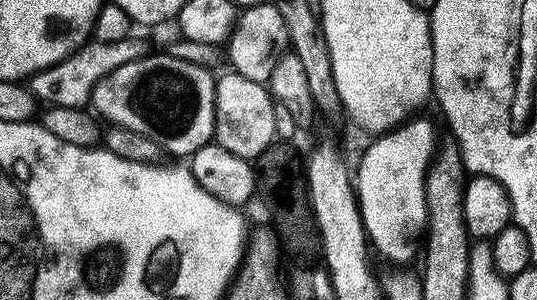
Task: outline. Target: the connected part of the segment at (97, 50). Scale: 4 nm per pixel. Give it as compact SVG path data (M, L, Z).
M130 35L127 39L119 39L119 43L90 40L67 59L52 65L49 69L34 73L32 77L28 78L27 87L33 92L34 97L44 104L46 101L46 106L49 107L58 105L59 107L80 109L88 106L93 96L93 88L107 75L111 75L111 71L123 67L123 63L138 61L139 58L150 52L150 42L145 41L140 41L137 35Z

